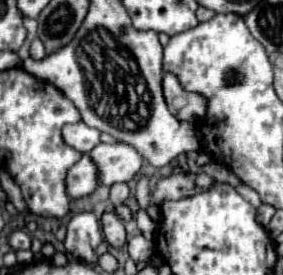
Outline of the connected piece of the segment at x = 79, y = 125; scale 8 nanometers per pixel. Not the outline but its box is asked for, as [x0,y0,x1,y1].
[62,122,100,154]

